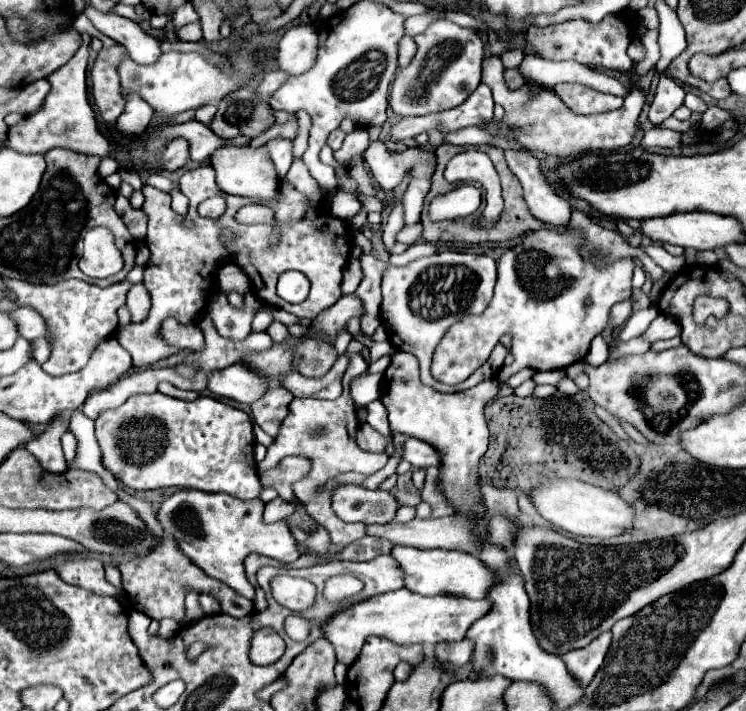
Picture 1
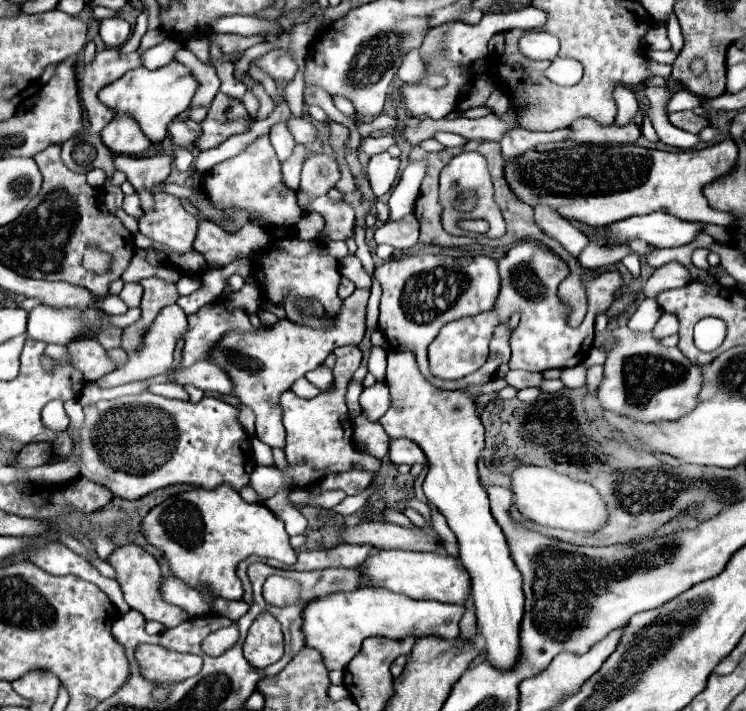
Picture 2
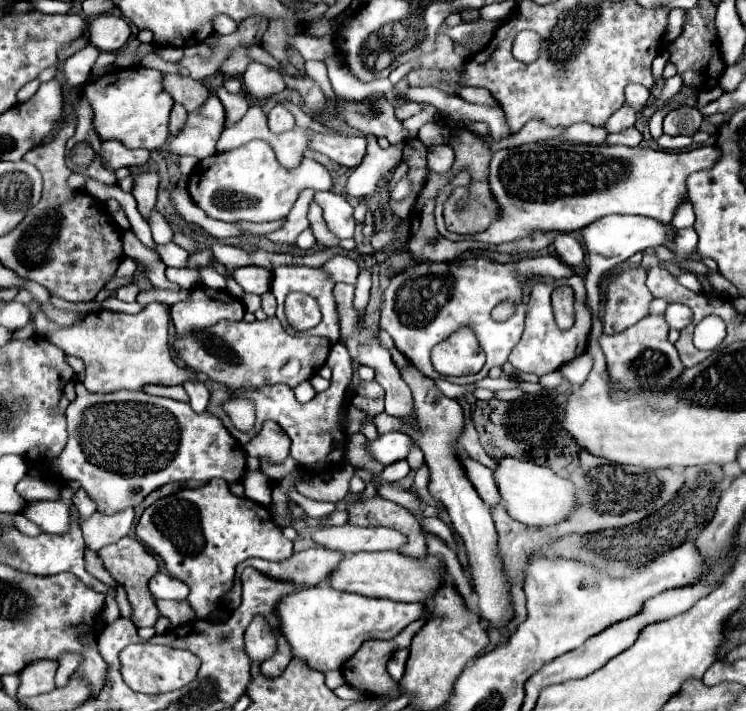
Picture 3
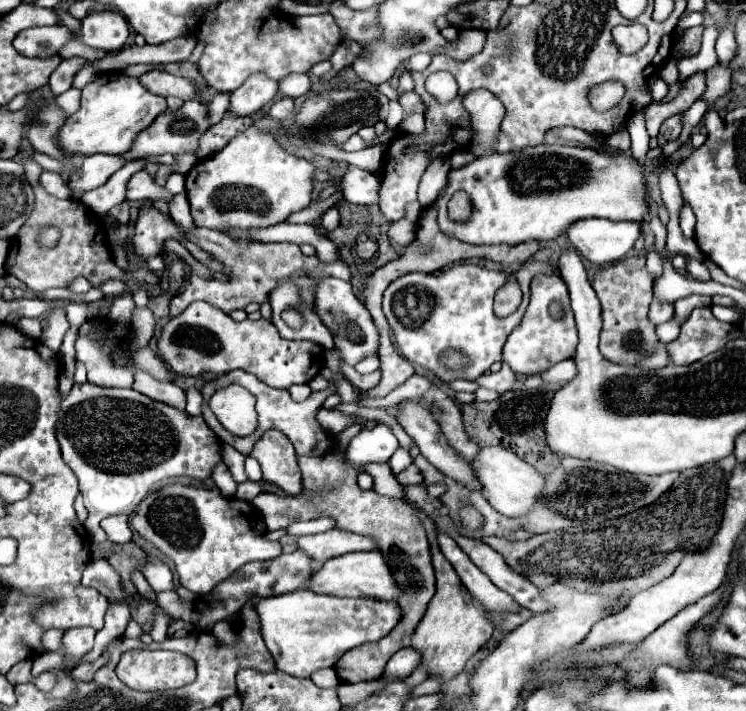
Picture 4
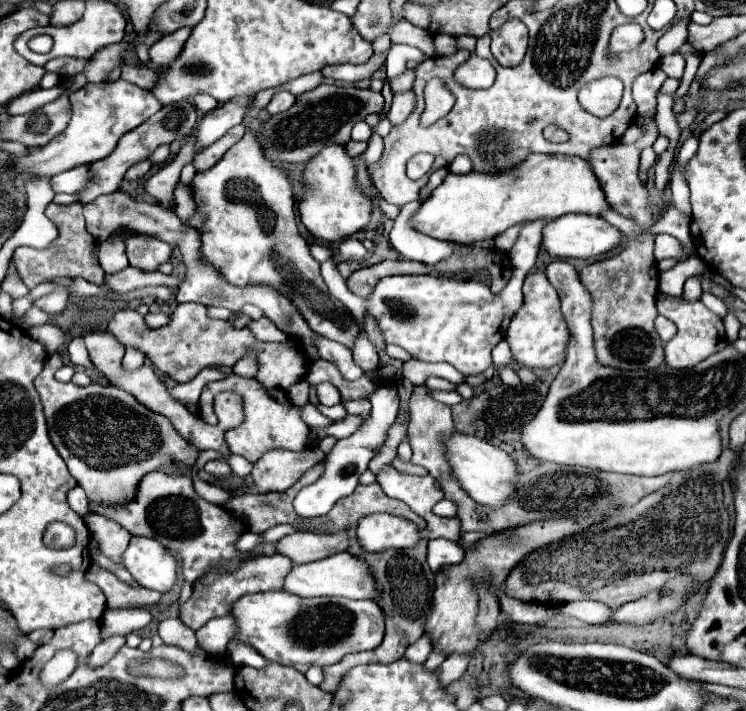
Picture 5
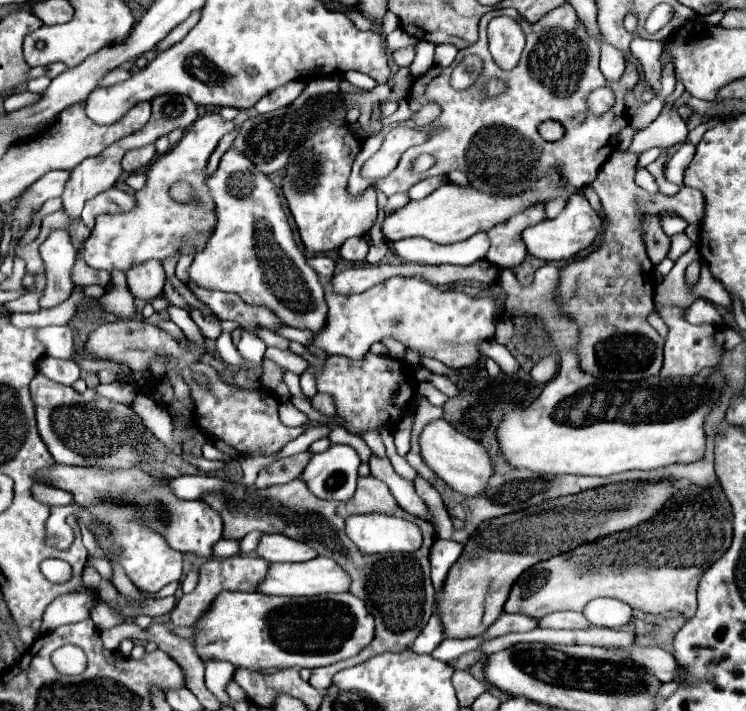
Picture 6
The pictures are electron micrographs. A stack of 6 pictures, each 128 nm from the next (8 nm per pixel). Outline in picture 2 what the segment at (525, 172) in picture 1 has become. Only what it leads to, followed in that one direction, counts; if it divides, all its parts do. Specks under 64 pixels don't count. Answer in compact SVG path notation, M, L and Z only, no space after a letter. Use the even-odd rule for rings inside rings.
M516 128L516 130L508 132L508 136L504 136L504 140L500 140L502 154L506 160L516 160L522 154L526 154L528 150L534 150L540 142L564 140L569 132L568 128L553 132L528 132L524 128ZM546 204L534 206L534 220L536 224L552 238L556 238L572 256L578 256L584 246L588 244L588 238L566 218L562 218L556 208Z

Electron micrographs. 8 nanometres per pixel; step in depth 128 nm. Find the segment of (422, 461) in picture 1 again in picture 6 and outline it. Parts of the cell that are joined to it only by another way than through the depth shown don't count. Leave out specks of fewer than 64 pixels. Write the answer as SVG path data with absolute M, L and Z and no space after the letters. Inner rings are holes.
M332 444L326 452L314 454L302 478L320 500L348 500L354 496L360 458L346 444Z

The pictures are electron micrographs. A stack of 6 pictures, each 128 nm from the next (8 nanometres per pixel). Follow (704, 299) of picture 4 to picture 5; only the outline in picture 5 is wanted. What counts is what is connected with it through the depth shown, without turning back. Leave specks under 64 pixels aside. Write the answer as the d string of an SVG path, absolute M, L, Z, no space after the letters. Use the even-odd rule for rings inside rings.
M688 278L684 284L684 294L680 296L684 302L698 302L702 296L702 288L700 288L700 280L696 278Z

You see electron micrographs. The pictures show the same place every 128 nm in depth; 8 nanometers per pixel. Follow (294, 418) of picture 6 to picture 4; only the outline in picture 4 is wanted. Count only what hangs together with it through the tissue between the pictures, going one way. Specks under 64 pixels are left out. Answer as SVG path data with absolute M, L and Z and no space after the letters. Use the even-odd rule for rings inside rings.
M322 408L318 412L318 420L324 426L324 430L328 430L332 434L338 434L338 432L350 428L352 424L360 424L358 416L348 416L348 414L342 414L338 410L326 410L326 408Z

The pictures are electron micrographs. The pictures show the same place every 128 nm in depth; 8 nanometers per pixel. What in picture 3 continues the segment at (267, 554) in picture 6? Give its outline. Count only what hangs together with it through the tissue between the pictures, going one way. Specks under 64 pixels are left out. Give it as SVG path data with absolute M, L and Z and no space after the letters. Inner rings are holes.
M334 526L334 528L320 528L312 536L314 542L318 542L324 548L340 550L344 554L352 552L374 552L374 550L398 550L402 548L408 538L392 528L378 526L378 528L362 528L362 526Z

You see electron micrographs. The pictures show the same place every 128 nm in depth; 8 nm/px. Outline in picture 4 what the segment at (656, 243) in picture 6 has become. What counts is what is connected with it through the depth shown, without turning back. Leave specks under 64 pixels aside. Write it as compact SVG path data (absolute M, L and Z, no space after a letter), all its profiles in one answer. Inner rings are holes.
M690 260L690 262L686 262L686 270L688 270L688 274L692 274L692 278L696 278L696 280L702 280L702 282L710 282L712 278L710 278L710 272L708 272L708 268L704 266L704 262L698 262L698 260Z

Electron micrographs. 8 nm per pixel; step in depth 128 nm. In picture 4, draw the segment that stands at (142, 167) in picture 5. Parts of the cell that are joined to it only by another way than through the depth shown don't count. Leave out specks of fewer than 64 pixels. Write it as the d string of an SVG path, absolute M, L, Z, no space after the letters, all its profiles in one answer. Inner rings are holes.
M146 170L136 172L126 188L126 198L128 200L162 200L162 202L172 202L174 194L168 192L164 186L158 186Z

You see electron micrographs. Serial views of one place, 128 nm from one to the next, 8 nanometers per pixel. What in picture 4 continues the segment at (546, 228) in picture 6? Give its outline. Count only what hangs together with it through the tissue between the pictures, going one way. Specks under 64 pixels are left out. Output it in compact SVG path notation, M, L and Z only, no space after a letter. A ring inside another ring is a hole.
M580 220L564 232L572 246L592 264L612 264L622 260L642 232L642 222Z

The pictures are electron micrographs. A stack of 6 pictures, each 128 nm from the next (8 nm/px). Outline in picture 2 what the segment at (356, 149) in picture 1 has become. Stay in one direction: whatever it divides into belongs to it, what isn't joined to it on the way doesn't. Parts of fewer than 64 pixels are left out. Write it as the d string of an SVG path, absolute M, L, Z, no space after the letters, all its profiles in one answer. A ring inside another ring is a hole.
M328 154L310 156L304 162L304 168L302 168L302 182L300 182L302 196L298 200L300 208L306 210L308 200L326 194L338 180L340 180L340 170L338 170L338 162L332 156L328 156ZM320 166L330 168L330 174L328 176L320 176Z

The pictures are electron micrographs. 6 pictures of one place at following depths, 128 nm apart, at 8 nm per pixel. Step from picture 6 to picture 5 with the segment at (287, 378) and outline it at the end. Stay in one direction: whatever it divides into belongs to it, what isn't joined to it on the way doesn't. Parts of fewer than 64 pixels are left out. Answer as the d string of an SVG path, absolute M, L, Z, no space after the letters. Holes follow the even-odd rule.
M342 403L332 407L327 407L325 405L319 404L316 407L322 414L333 421L338 421L347 415L346 409L344 408Z

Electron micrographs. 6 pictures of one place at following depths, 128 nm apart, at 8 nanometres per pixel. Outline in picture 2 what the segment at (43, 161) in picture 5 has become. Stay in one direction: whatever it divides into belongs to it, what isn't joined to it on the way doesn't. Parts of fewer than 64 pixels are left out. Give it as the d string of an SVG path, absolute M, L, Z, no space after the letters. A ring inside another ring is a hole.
M172 60L170 64L166 64L164 68L158 68L158 70L148 70L148 68L140 66L136 70L126 72L114 84L108 84L106 88L102 88L98 92L98 98L104 104L108 104L110 108L116 108L118 114L120 112L134 114L142 132L150 138L150 142L160 144L166 136L168 124L190 106L196 88L198 88L198 82L192 76L192 72L188 70L188 66Z

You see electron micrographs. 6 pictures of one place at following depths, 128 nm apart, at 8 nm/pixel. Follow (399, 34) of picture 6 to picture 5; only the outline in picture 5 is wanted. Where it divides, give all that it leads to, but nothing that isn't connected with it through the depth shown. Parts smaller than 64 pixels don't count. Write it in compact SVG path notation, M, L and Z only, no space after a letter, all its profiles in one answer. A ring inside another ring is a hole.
M373 54L368 62L361 65L341 64L326 66L322 76L326 79L340 80L344 82L356 82L362 79L370 78L386 61L387 54Z

